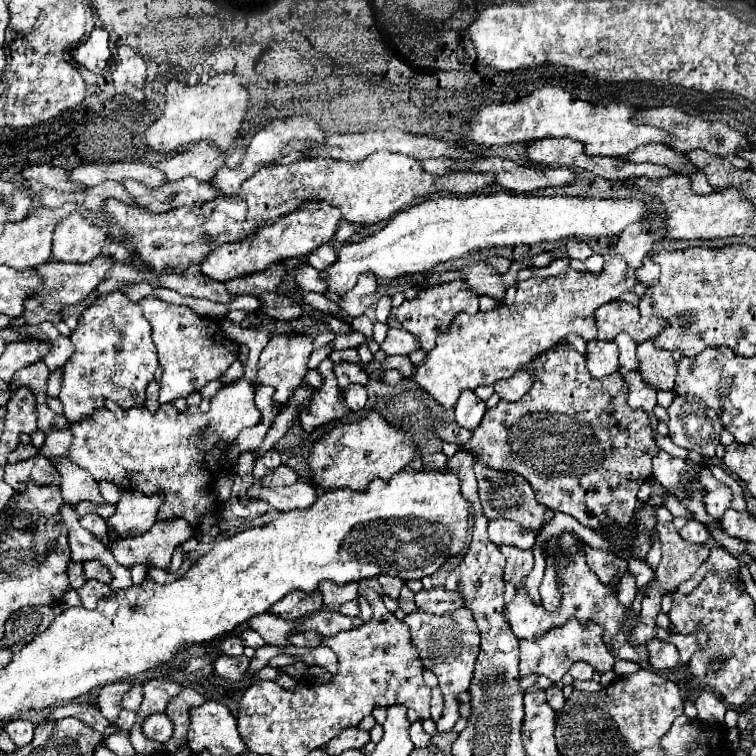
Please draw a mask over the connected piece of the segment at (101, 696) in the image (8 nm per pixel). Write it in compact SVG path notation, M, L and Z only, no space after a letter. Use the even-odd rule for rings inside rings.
M116 682L116 684L108 684L98 692L96 704L100 708L100 712L104 714L104 718L108 718L110 722L116 720L116 716L122 712L122 694L130 690L128 682Z

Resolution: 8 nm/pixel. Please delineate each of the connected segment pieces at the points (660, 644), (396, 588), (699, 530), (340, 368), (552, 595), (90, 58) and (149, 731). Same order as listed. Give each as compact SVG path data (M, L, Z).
M654 638L648 642L648 652L650 652L650 664L656 670L680 666L680 654L678 654L678 648L674 644L668 644L664 640Z
M380 576L380 578L378 578L378 582L380 582L380 586L382 586L384 594L388 594L388 596L390 596L390 598L394 598L394 600L400 596L402 586L406 584L404 580L400 580L400 578L392 578L392 576Z
M690 520L690 522L682 528L680 536L682 536L684 540L692 542L692 544L706 544L706 542L710 540L710 532L708 532L708 528L704 528L704 524L694 522L694 520Z
M338 362L334 364L334 374L336 374L336 380L338 380L338 388L346 388L348 384L362 384L366 386L368 384L368 374L354 362Z
M548 560L548 566L546 566L544 580L540 584L540 596L542 596L542 604L544 604L546 610L556 610L558 608L558 604L560 604L560 592L558 592L556 572L554 572L550 560Z
M94 28L90 38L72 50L72 56L80 66L92 70L94 74L104 74L112 64L108 32L104 28Z
M152 714L144 720L142 724L142 732L156 742L168 742L172 738L174 726L170 722L170 718L166 714Z

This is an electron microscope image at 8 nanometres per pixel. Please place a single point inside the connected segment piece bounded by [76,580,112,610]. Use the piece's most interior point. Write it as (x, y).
(92, 591)

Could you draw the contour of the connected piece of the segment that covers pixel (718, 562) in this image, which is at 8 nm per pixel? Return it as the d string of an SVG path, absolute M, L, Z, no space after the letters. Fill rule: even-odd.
M712 548L710 556L708 556L706 562L700 566L700 570L692 576L692 580L680 584L678 590L680 590L682 594L690 594L692 590L698 588L700 580L702 580L708 572L716 572L716 574L720 574L720 576L724 576L724 578L734 578L738 584L742 584L738 560L736 560L730 552L726 552L724 548Z

